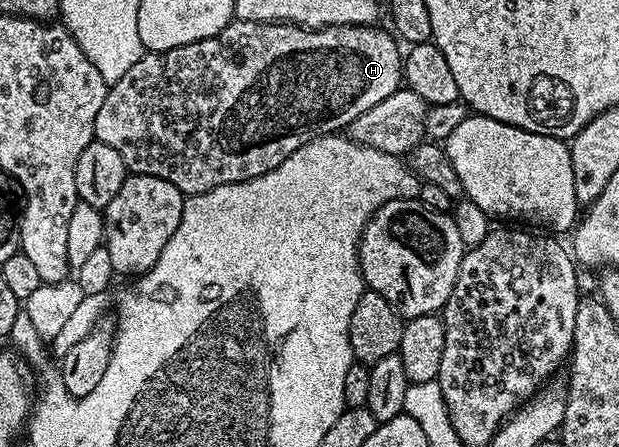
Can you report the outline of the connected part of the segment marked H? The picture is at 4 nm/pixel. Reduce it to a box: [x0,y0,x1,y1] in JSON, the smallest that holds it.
[94,20,404,196]

